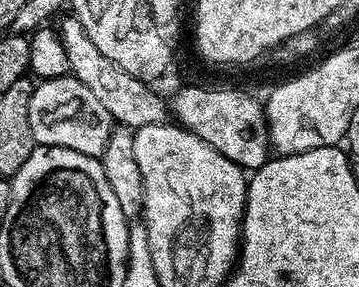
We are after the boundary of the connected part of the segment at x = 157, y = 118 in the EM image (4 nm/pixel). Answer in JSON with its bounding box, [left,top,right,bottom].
[57,16,165,128]

